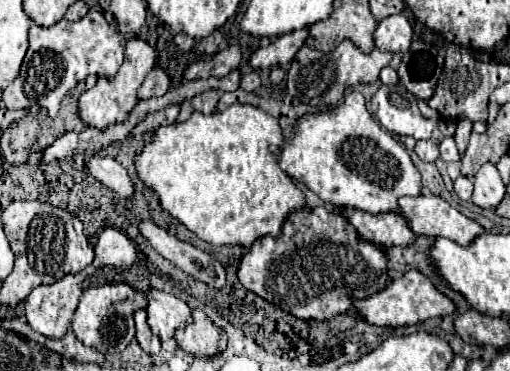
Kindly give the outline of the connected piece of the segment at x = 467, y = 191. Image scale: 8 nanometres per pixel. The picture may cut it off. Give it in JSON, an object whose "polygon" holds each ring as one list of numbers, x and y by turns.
{"polygon":[[460,175,460,177,454,181,454,191,456,191,456,195,458,195,462,201,470,201,470,197,472,197,472,179]]}

